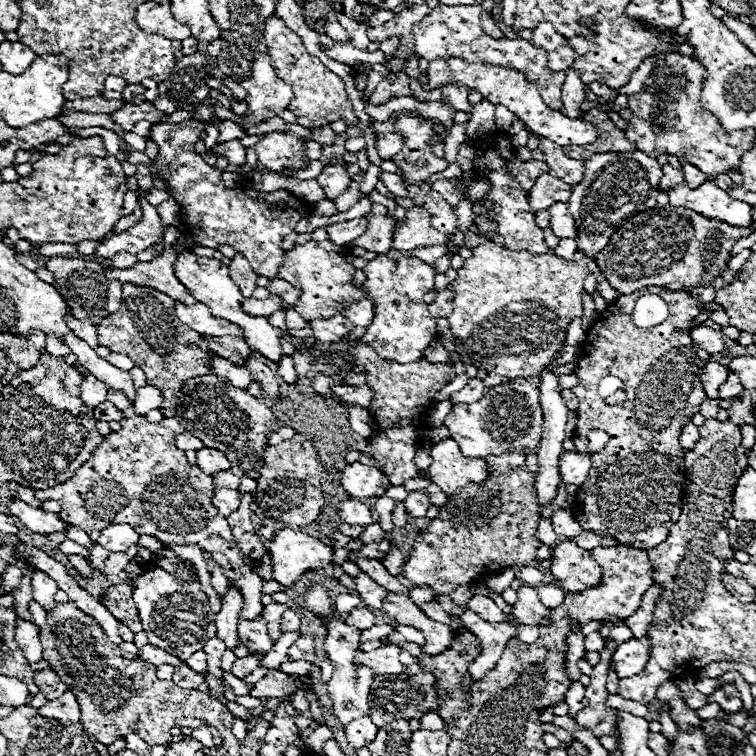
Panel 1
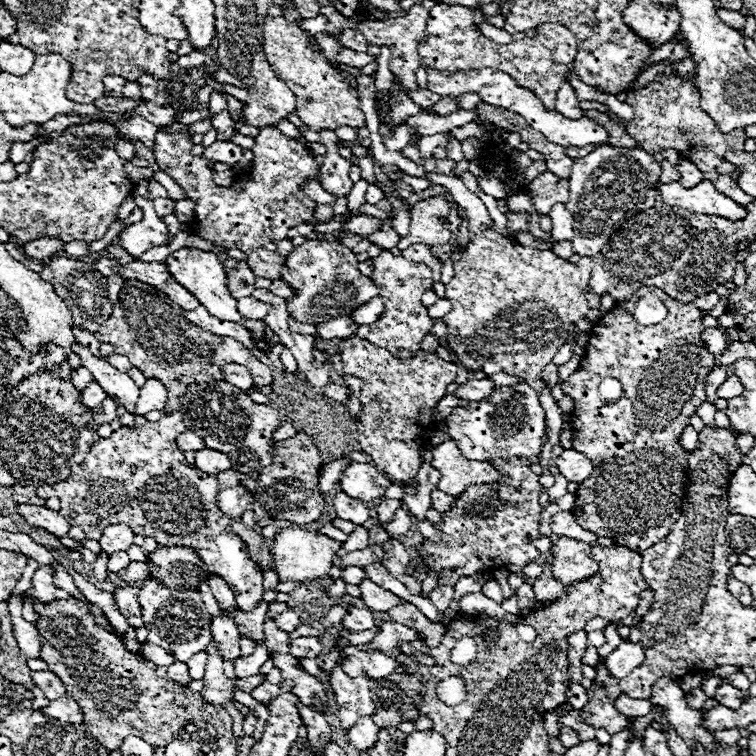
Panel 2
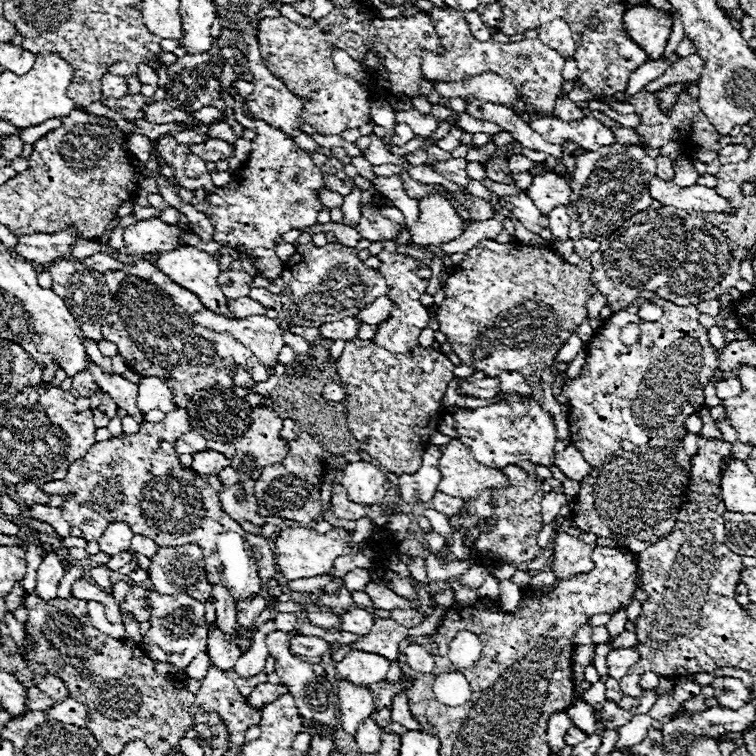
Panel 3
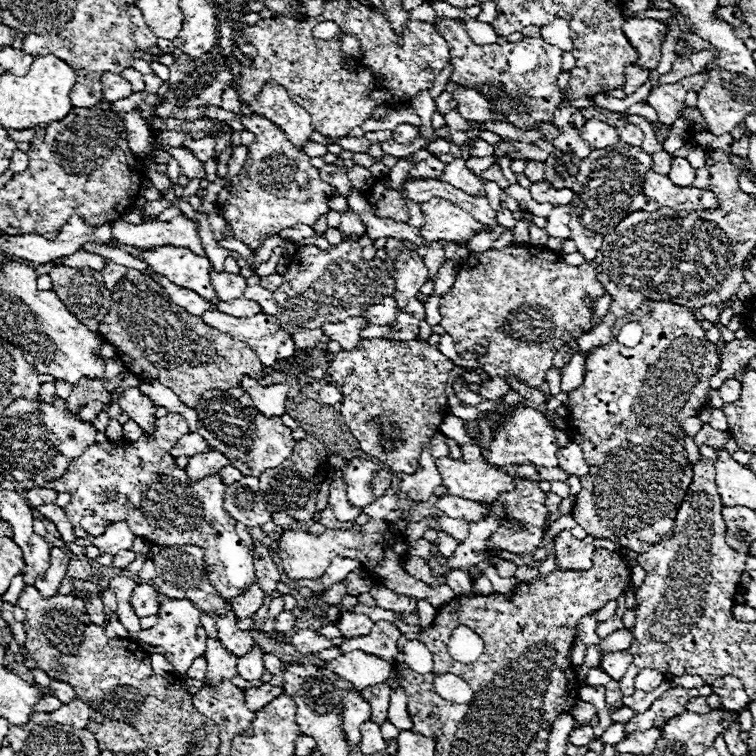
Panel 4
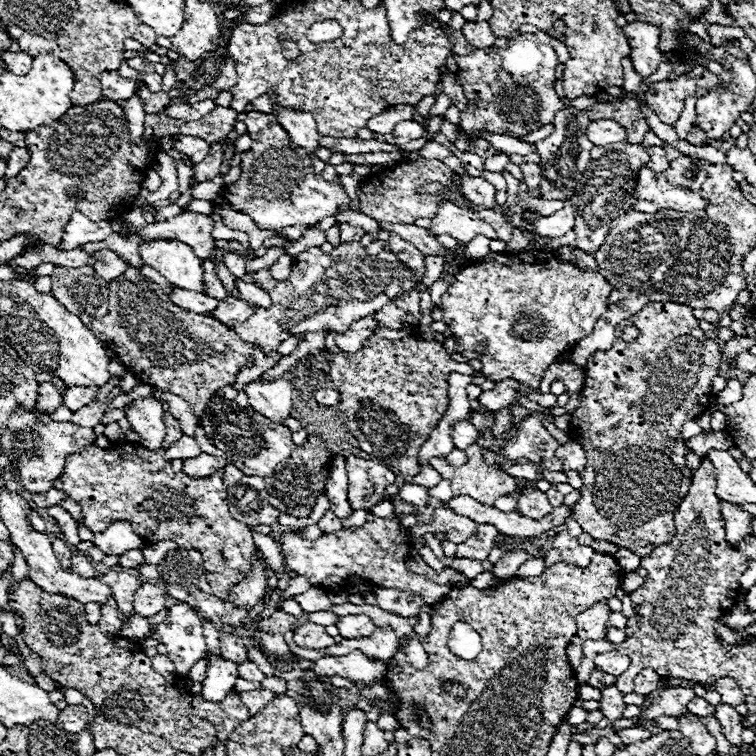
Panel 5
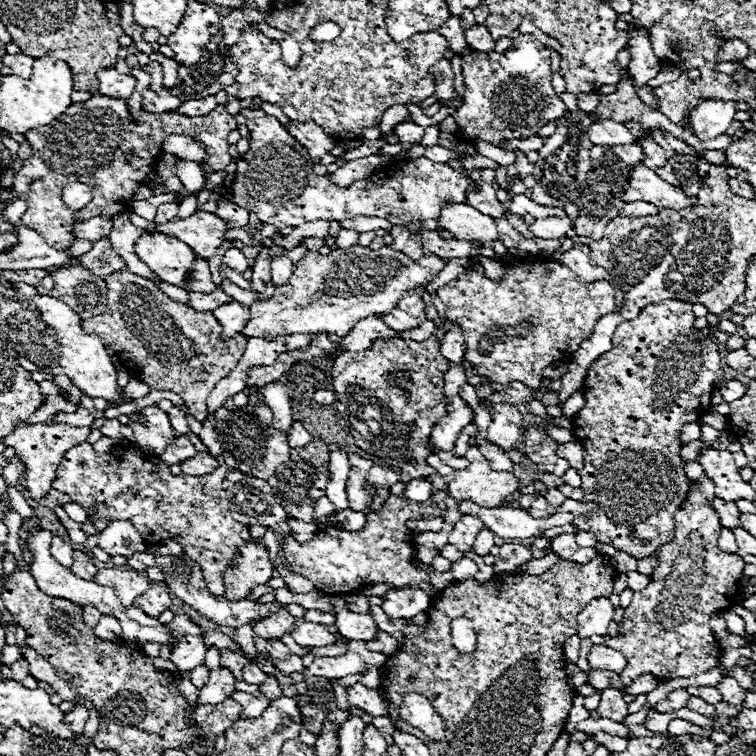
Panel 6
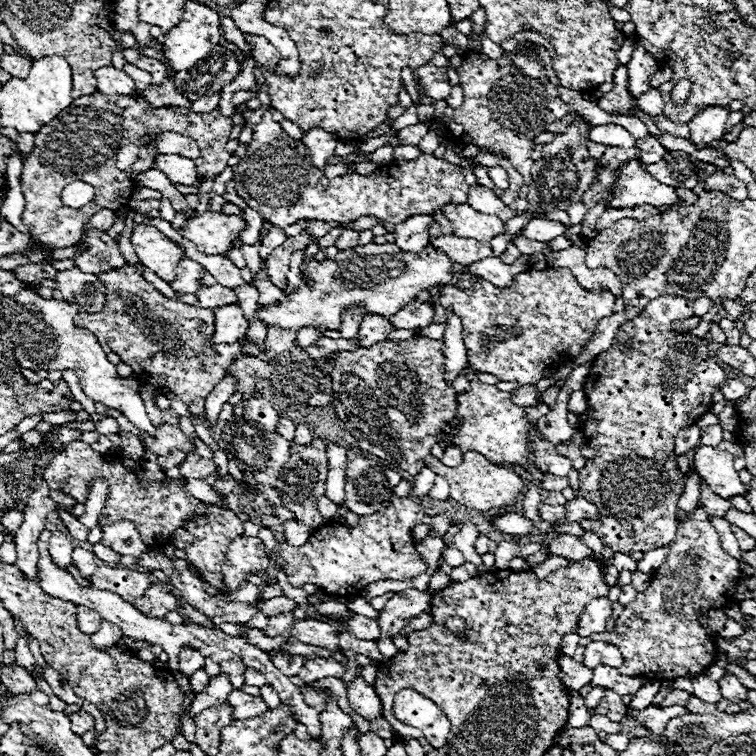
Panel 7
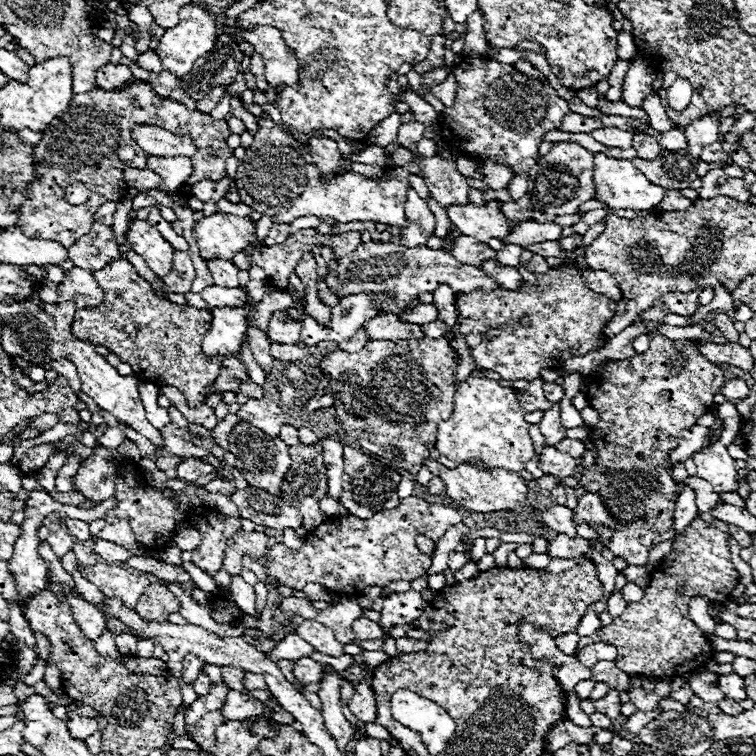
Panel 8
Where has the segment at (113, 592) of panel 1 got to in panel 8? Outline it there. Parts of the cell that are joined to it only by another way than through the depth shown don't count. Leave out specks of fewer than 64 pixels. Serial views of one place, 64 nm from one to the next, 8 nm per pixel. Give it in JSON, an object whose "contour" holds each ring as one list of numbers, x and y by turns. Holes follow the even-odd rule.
{"contour":[[154,582,146,588,146,594,142,594,142,598,136,602,134,610,144,620,166,622,168,614,180,610,180,602,166,586]]}

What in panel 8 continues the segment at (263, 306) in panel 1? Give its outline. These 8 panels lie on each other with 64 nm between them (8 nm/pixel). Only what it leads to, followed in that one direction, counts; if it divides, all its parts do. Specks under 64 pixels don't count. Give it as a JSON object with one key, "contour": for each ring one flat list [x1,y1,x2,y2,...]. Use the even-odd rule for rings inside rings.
{"contour":[[214,308,210,332,202,338,202,350,206,356,238,356,244,332,244,308]]}

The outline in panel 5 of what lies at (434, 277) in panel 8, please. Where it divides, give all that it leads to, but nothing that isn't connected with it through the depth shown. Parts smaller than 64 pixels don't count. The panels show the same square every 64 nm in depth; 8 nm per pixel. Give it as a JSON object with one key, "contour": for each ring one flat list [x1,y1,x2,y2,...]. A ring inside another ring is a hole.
{"contour":[[346,242,336,246,330,254,324,254,320,248,312,246,306,252,300,252,298,256,294,256,292,262,292,272,290,278,286,282,280,282,272,292,272,308,264,310,258,306,258,310,246,320,246,322,238,322,232,324,232,330,246,342,256,344,262,348,262,352,268,356,276,350,276,338,278,332,290,332,290,334,302,334,302,332,320,332,320,330,336,330,336,332,344,332,346,326,350,326,352,322,356,322,358,318,364,318,368,314,372,314,374,310,380,310,388,300,396,298,400,294,400,278,410,278,412,272,404,270,402,262,398,262,398,258,392,252,380,252,378,256,366,256,364,246,360,246,360,242]]}

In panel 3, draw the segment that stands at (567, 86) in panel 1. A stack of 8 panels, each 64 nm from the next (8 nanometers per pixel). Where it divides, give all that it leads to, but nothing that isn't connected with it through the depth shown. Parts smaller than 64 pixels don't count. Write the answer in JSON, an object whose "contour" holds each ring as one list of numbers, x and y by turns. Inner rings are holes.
{"contour":[[564,94,558,96,554,114,556,114,560,120,566,120,566,122,582,120,582,118,584,118,584,114,582,114,582,110,576,106,576,102,572,102,572,100,570,100,568,96,564,96]]}

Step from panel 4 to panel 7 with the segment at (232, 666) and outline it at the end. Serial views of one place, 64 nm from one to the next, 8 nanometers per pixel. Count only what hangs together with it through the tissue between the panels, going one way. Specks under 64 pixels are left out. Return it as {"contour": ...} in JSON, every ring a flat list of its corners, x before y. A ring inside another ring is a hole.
{"contour":[[228,674,212,676,210,682,208,682,208,686,206,686,206,690,194,698,192,708,190,708,190,714,196,718,204,708,224,704,228,700,228,694,232,690,234,688,232,688,232,682,230,682,230,676]]}

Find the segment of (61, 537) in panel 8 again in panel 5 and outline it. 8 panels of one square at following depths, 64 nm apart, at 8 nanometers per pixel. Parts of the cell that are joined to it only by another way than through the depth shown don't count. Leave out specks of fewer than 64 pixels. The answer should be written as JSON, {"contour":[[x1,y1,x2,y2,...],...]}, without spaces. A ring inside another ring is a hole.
{"contour":[[56,538,52,542,52,550,54,550,54,556,58,558,60,566,62,568,70,568,70,558,72,558,72,550,66,546,66,542,62,542,60,538]]}

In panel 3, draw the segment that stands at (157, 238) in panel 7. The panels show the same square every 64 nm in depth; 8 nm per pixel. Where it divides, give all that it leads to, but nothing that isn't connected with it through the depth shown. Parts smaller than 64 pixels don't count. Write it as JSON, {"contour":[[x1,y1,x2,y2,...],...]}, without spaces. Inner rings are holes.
{"contour":[[180,246,180,248,176,248,176,250,162,252,154,266,158,266,170,280,178,282,182,288,186,288,186,290,198,294,200,302,202,302,208,310,212,310,212,312,216,312,216,314,222,314,222,316,226,316,226,318,234,318,232,312,228,310,228,302,230,302,230,300,222,294,222,290,220,290,220,286,218,286,220,266,218,266,218,262,214,260,212,254,202,252,202,250,198,250,196,246]]}

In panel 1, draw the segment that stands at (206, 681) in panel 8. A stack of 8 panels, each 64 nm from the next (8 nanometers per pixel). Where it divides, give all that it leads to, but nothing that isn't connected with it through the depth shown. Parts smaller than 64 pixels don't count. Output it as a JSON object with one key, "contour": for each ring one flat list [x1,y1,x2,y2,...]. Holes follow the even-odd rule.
{"contour":[[198,650,198,654,194,654,190,660,186,660,186,666,190,666,194,672,204,674,208,670,208,662,206,662,206,652]]}

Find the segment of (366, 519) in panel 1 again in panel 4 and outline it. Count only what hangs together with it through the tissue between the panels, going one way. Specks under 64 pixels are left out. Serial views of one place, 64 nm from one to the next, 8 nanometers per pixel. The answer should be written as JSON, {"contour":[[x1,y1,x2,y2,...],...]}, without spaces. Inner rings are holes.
{"contour":[[336,474,334,480,332,480,332,484,330,484,328,506,334,510,336,518,342,520,342,522,354,520,358,514,362,514,362,510,358,510,356,506,350,506,348,498,346,498,346,482,342,480,340,474]]}

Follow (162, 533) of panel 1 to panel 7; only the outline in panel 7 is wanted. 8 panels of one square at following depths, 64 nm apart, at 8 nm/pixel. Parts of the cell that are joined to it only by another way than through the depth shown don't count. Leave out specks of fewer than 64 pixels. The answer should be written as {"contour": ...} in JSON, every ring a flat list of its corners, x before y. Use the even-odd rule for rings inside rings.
{"contour":[[80,440,68,444,44,468,44,480,48,482,48,488,62,490,80,504,86,504,90,496,88,484,94,478,104,478,108,482,108,498,98,520,100,526,126,518,134,522,140,538,150,548,162,548,164,544,168,544,170,536,178,528,188,530,194,536,194,542,184,550,188,554,188,560,200,570,200,574,212,588,222,588,220,566,224,564,226,550,230,542,234,542,234,538,244,534,244,524,234,516,232,510,222,508,220,504,200,502,198,498,194,498,186,488,186,478,172,480,164,474,166,484,150,482,150,478,144,472,144,466,138,460,132,460,124,452,98,454,90,448,90,444,84,444]]}

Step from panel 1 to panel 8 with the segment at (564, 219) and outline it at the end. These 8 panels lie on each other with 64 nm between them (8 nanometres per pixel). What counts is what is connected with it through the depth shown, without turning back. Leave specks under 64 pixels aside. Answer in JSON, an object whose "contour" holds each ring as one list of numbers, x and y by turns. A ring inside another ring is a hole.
{"contour":[[520,222,518,228,506,238,506,244,536,244,536,242,552,242,558,240,562,234,562,226,554,222]]}

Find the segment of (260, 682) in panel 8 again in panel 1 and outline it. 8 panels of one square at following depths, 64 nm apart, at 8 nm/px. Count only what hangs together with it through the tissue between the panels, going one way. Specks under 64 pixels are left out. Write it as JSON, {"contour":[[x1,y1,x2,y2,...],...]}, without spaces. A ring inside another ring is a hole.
{"contour":[[246,656,246,658,238,658,238,660,232,664,230,672,232,672,236,678,244,678,244,676,248,676,252,670,256,670,256,668,258,668,260,660,262,660,262,658,258,658,258,656]]}

